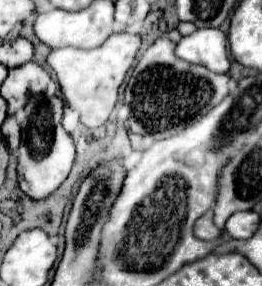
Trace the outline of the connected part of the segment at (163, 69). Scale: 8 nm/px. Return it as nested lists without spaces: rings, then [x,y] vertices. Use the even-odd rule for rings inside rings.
[[[167,37],[157,39],[135,65],[127,87],[125,87],[125,105],[131,107],[131,117],[147,133],[181,129],[193,123],[197,117],[203,117],[209,109],[219,105],[229,93],[229,75],[211,73],[205,67],[191,65],[175,57],[175,43]]]

